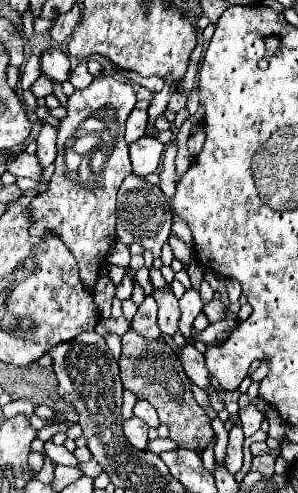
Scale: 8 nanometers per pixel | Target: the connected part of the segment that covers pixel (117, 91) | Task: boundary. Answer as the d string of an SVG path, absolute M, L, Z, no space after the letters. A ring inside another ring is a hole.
M100 71L88 89L76 89L68 95L66 117L60 119L56 129L56 171L48 189L30 201L30 231L34 235L56 235L66 243L78 261L80 281L88 293L94 291L102 261L116 241L116 193L124 177L132 173L124 123L134 103L132 83L106 71Z

